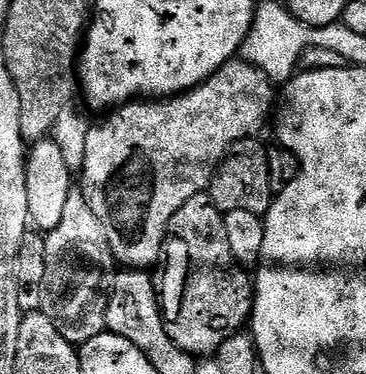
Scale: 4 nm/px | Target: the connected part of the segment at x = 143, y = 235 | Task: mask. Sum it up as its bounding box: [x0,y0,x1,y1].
[80,58,275,270]

